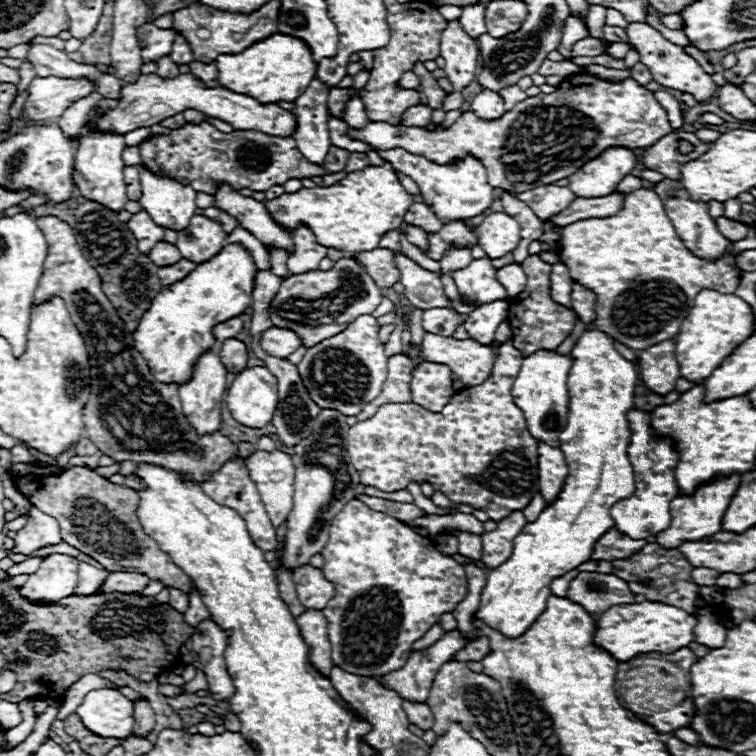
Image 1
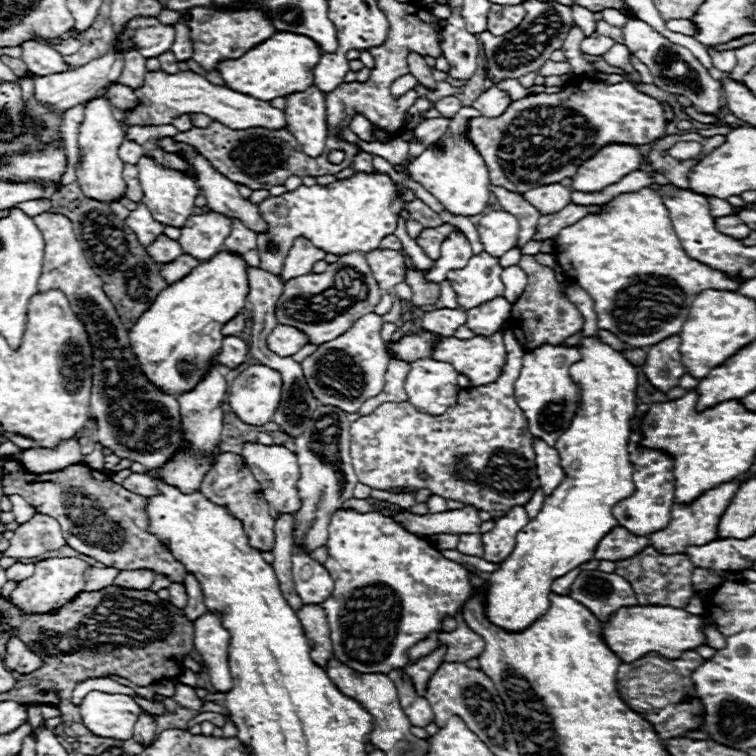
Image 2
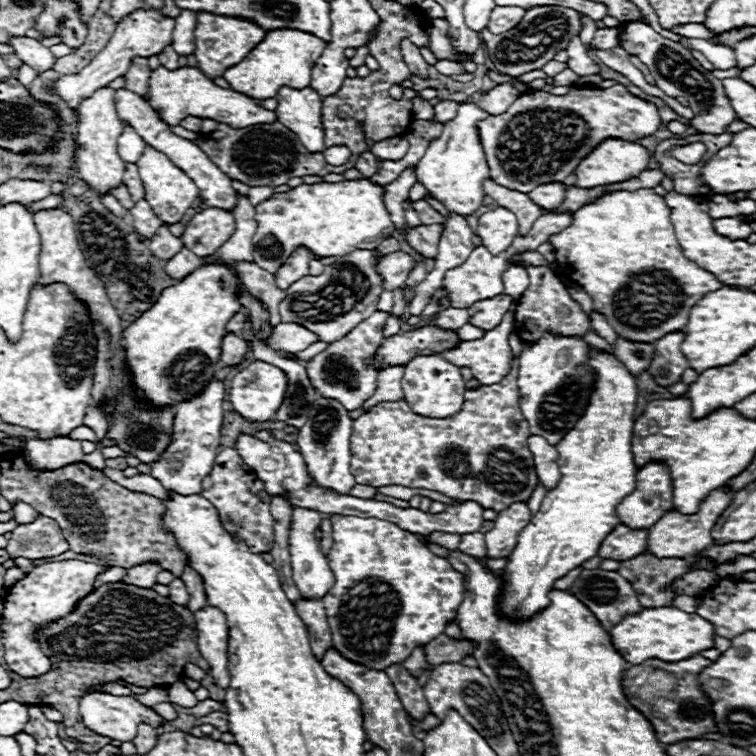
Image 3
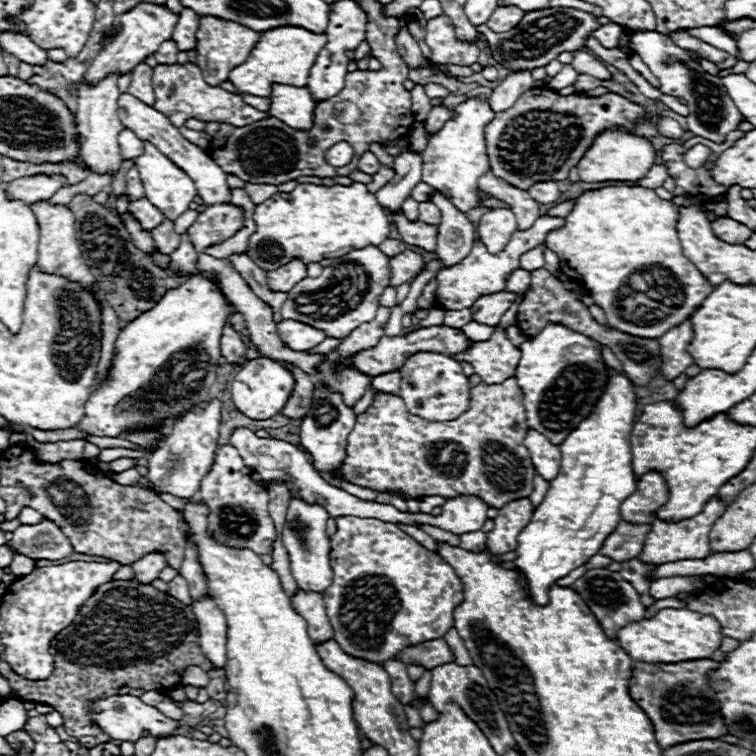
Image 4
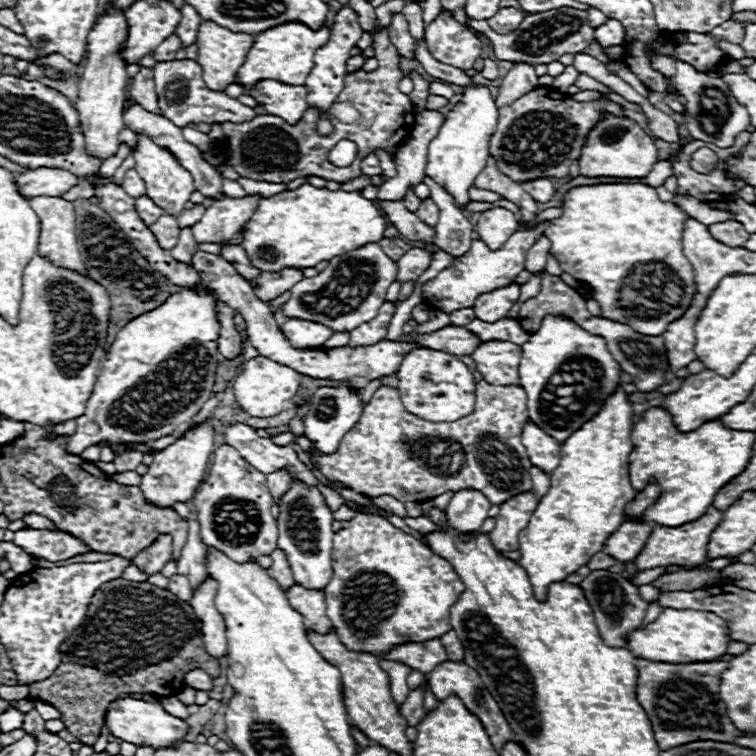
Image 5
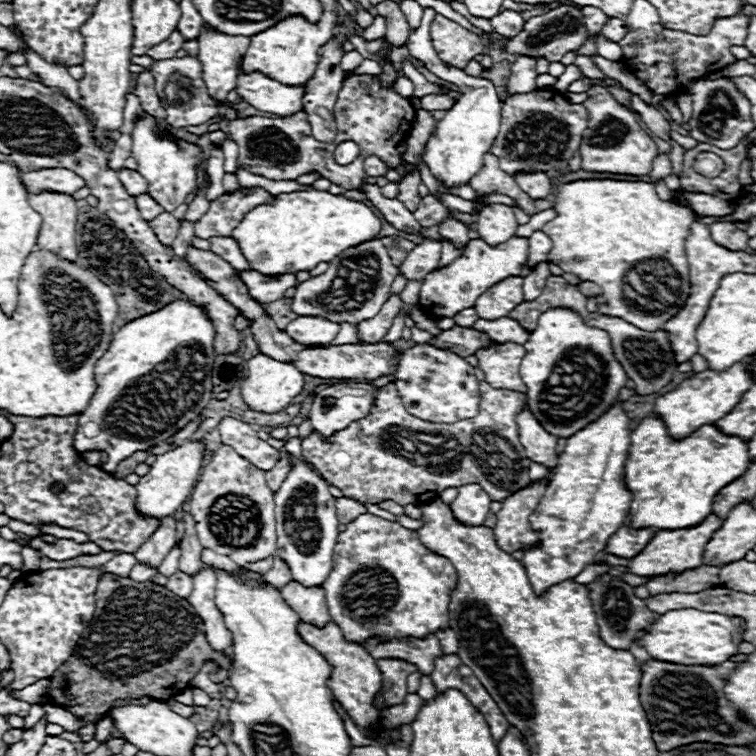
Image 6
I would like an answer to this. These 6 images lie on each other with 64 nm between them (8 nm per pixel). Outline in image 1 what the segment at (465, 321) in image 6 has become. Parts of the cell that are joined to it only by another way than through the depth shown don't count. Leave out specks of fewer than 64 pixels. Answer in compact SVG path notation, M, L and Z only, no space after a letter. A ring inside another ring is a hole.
M430 308L430 310L424 310L424 316L422 316L424 330L432 334L452 336L460 324L462 324L460 314L446 308Z

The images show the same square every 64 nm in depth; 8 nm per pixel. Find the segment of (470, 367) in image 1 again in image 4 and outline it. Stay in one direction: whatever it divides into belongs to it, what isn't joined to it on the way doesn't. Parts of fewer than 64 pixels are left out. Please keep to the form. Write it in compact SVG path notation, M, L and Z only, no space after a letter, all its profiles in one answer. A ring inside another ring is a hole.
M518 296L514 306L510 306L510 310L502 316L502 322L496 326L494 334L488 340L472 342L464 352L452 356L458 362L472 364L476 374L486 384L502 384L506 378L514 376L514 372L516 372L516 366L520 360L520 350L508 340L506 328L516 324L516 314L518 314L520 302L522 302L522 296Z

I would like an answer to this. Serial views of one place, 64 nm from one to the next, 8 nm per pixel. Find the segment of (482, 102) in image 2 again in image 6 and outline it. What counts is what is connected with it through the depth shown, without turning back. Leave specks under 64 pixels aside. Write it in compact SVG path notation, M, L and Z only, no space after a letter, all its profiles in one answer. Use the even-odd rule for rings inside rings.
M518 56L516 62L512 64L512 70L508 76L508 84L506 84L508 96L536 90L536 76L538 76L536 74L536 60Z

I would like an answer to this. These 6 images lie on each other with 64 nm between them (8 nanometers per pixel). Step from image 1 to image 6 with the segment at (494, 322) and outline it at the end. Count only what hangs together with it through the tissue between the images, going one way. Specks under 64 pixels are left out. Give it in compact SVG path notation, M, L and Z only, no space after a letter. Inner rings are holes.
M506 278L506 282L498 282L498 286L492 286L482 294L474 306L478 318L484 320L496 320L502 316L508 316L518 304L524 302L522 296L522 278Z

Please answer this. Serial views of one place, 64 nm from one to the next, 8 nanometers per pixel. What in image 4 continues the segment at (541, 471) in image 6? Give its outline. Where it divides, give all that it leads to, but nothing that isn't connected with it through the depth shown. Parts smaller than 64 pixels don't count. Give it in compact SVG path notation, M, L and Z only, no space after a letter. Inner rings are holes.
M536 474L536 478L534 478L534 494L530 494L530 502L534 504L534 508L540 506L540 502L542 502L544 496L546 496L546 492L548 492L548 484L546 484L546 480L540 478L540 476Z

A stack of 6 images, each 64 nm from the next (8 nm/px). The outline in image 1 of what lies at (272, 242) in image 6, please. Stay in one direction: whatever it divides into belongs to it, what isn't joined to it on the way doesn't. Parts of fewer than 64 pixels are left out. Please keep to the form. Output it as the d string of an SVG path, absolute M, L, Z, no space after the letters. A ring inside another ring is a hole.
M384 162L382 166L368 166L360 172L348 174L338 184L328 188L316 186L302 188L294 194L282 194L280 198L266 202L266 208L270 210L270 214L274 214L274 220L278 224L294 230L296 224L306 222L310 230L316 234L319 244L332 246L344 252L354 252L378 246L382 234L400 228L406 210L416 200L418 198L408 194L400 184L396 168L390 162ZM268 250L272 258L272 272L280 278L286 278L286 252L284 250Z

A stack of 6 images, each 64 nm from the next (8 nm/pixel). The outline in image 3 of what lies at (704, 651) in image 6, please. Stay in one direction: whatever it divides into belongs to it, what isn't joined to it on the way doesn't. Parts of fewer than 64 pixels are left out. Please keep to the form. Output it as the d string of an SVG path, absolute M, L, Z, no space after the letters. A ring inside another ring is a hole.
M642 608L642 612L638 614L626 614L620 624L616 624L608 634L614 648L630 664L640 664L648 658L678 662L714 646L714 626L698 614L690 614L678 608L676 612L660 612L660 608Z

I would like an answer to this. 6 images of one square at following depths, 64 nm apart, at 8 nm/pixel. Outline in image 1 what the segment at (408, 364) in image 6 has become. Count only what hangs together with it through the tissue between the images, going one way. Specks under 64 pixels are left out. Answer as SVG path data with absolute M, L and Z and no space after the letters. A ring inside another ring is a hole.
M422 362L412 372L410 394L412 402L420 404L426 410L442 410L454 396L452 388L452 372L444 364Z

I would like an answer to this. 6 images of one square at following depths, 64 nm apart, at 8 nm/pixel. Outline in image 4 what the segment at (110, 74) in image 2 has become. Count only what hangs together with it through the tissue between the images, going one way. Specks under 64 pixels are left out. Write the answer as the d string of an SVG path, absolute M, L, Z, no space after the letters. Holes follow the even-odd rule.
M142 2L134 10L130 10L126 14L118 14L116 20L118 20L120 30L106 44L106 48L94 58L94 62L88 66L88 70L84 72L80 84L98 84L108 74L120 74L122 76L122 74L130 72L138 62L142 62L144 58L154 54L160 48L162 42L172 38L172 32L174 32L174 26L178 22L178 16L172 14L166 6Z

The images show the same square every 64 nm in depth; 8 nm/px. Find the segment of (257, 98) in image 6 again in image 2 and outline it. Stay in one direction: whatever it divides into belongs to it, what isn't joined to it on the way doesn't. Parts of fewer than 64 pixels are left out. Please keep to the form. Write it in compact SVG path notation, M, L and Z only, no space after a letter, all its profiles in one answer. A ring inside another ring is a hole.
M310 86L302 94L292 94L286 98L286 120L288 132L298 138L302 152L310 158L318 158L324 152L328 138L326 124L326 94L318 86Z

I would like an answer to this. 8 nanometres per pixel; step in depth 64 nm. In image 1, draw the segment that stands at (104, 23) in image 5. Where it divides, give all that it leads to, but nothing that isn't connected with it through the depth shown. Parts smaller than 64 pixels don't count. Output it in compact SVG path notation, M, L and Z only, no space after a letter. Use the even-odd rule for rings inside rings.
M86 128L80 130L80 148L74 162L74 182L84 198L90 198L92 202L100 202L102 206L120 212L124 210L126 198L126 184L124 184L124 162L122 162L122 150L124 150L124 136L122 134L102 134L102 132L88 132Z

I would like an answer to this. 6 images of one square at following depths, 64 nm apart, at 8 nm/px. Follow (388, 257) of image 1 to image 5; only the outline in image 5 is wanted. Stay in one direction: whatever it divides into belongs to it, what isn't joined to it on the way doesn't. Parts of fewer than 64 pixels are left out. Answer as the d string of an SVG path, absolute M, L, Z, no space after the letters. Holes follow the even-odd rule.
M426 246L426 248L412 248L408 250L398 262L396 262L396 280L398 282L408 282L408 280L416 280L428 266L432 260L432 254L436 252L436 246Z

